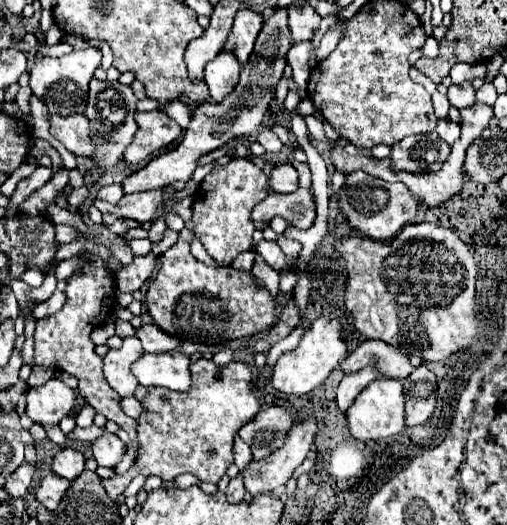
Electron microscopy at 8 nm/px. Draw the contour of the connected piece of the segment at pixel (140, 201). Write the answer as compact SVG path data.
M145 191L145 193L123 195L121 201L115 205L109 205L99 199L93 201L93 205L103 213L103 225L107 227L113 225L121 217L129 217L139 223L147 223L155 217L161 203L163 203L163 191Z

